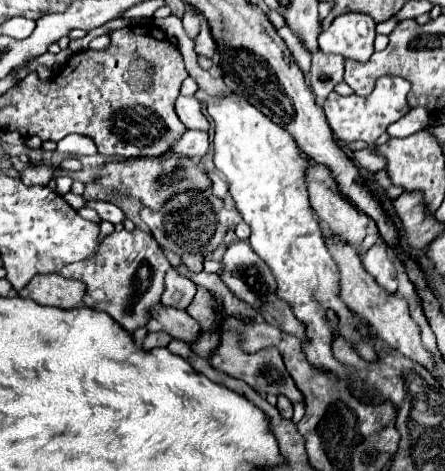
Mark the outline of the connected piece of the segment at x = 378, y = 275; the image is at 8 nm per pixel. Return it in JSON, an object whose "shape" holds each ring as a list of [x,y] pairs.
{"shape":[[[378,240],[364,256],[362,256],[362,266],[364,270],[388,292],[394,294],[398,288],[398,278],[396,278],[396,268],[394,262],[386,254],[386,244]]]}

